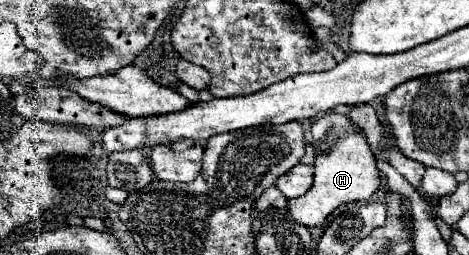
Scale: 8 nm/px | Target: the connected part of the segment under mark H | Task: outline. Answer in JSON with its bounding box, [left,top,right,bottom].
[287,112,381,228]

